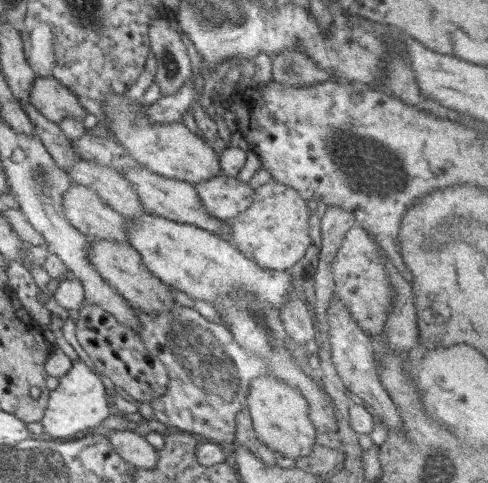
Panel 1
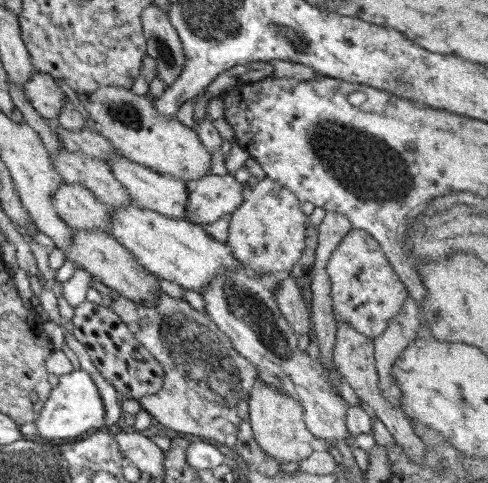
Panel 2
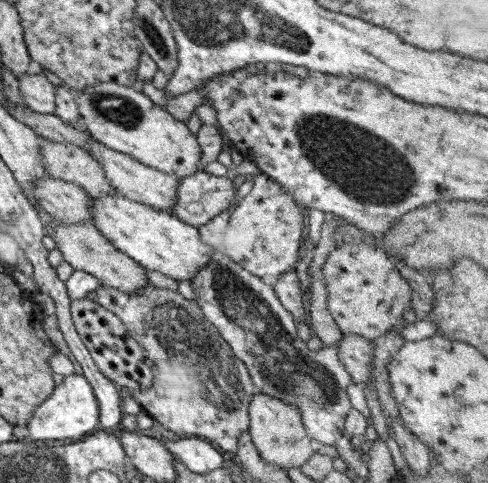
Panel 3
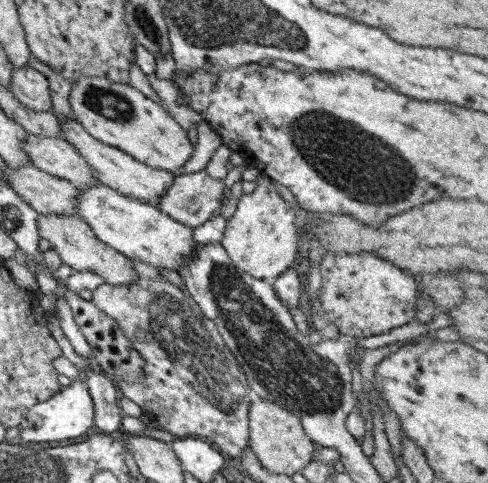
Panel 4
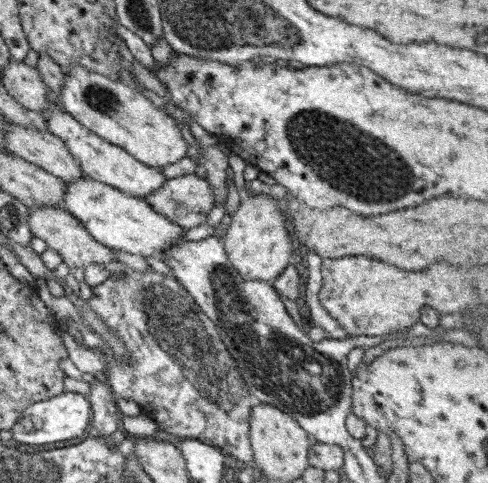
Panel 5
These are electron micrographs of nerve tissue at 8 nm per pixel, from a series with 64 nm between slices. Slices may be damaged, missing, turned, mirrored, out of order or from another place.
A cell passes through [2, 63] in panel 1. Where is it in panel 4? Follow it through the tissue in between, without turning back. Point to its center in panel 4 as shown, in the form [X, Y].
[0, 13]

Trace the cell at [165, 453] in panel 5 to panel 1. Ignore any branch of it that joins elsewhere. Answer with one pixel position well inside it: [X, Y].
[131, 448]

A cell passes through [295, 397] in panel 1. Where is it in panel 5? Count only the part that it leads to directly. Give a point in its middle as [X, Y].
[280, 448]

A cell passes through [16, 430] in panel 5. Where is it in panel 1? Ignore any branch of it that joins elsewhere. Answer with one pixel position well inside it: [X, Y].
[78, 403]

